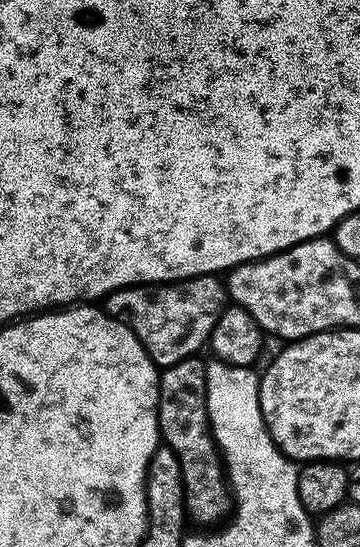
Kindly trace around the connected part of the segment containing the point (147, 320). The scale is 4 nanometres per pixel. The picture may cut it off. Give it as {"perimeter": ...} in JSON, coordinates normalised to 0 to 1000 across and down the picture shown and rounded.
{"perimeter":[[[600,505],[519,506],[508,514],[478,517],[417,517],[411,521],[372,521],[356,528],[322,528],[317,536],[289,545],[286,563],[308,580],[347,589],[361,605],[386,620],[408,649],[439,671],[483,667],[514,653],[556,647],[564,633],[578,625],[586,605],[608,583],[608,576],[631,561],[631,528],[614,521]]]}

